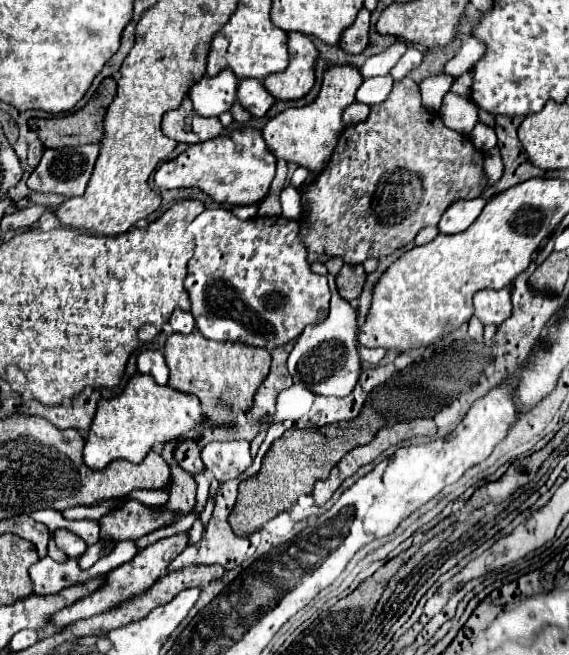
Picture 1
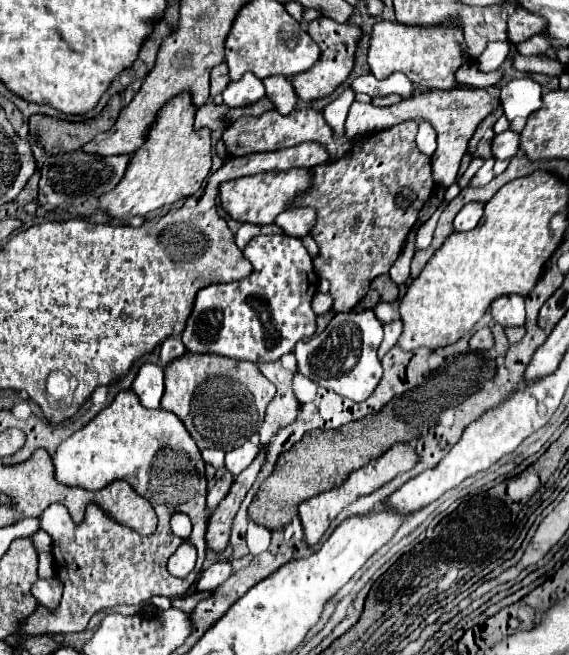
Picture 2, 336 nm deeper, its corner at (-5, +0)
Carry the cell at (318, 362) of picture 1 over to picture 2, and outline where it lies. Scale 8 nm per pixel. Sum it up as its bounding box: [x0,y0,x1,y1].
[294,310,382,402]

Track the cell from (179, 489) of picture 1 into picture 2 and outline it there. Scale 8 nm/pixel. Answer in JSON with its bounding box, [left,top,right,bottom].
[162,352,276,452]

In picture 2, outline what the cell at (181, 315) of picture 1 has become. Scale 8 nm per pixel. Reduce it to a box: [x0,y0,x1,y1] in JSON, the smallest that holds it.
[160,336,186,364]

